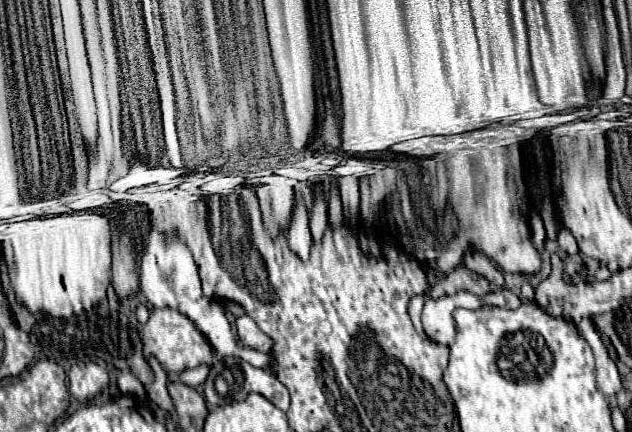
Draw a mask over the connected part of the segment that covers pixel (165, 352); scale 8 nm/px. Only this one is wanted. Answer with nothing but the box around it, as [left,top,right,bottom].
[141,309,213,377]

